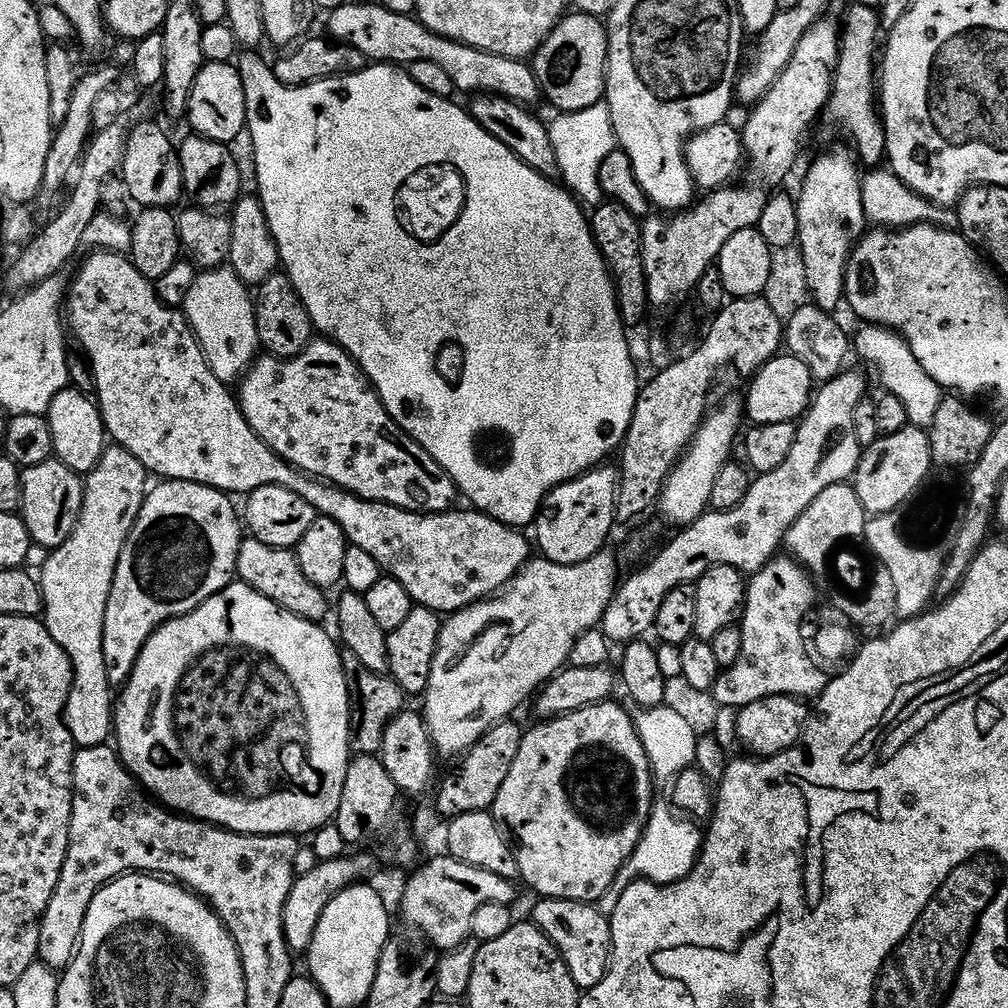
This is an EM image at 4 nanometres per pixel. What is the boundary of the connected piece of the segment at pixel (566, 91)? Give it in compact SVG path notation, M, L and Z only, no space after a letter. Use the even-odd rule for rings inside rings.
M572 10L557 23L556 27L544 37L530 56L530 67L535 74L543 95L553 104L553 109L562 112L582 110L591 104L601 103L606 83L606 61L610 55L608 50L609 33L604 33L601 17L591 16L579 10Z

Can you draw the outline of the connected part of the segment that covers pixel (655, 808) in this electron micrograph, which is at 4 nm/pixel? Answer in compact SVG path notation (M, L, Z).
M653 799L652 812L648 816L646 826L632 848L632 853L624 859L618 874L612 879L613 887L621 889L632 880L653 880L655 884L669 884L681 880L696 865L696 857L700 854L701 833L684 812L677 809L671 799Z

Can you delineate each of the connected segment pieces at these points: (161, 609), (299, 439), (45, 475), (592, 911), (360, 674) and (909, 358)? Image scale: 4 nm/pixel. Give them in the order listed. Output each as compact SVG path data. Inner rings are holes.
M164 478L156 483L147 489L138 518L122 546L110 594L106 598L102 618L102 662L106 662L106 678L114 686L123 685L128 679L146 638L150 638L159 624L194 610L194 606L231 584L236 576L242 520L238 508L232 505L233 497L227 492L219 492L216 488L189 480Z
M313 338L301 350L297 356L274 356L271 354L260 354L253 359L250 367L238 381L238 403L246 422L266 442L270 450L274 450L278 455L292 465L293 468L307 472L310 476L315 476L327 483L343 488L345 492L352 492L364 500L377 500L383 504L393 504L399 508L405 508L411 512L447 512L453 507L452 504L458 500L458 489L455 482L446 474L446 470L437 460L428 453L417 440L405 434L392 420L392 415L384 409L384 404L380 401L380 395L376 393L372 383L368 381L368 375L360 369L359 364L351 354L340 344L331 338Z
M49 458L34 462L34 466L20 468L20 507L18 515L24 519L26 530L37 549L57 548L74 530L84 497L81 473L70 470L66 462Z
M545 896L535 902L537 904L532 908L531 923L538 925L542 934L546 934L550 942L554 942L562 962L566 962L566 970L570 970L570 978L574 978L577 989L587 990L602 982L612 953L609 917L605 913L603 916L596 909L597 905L587 900Z
M344 650L340 653L348 691L348 747L353 753L379 753L382 734L388 723L405 707L406 693L396 679L383 672L370 670L358 660L358 654Z
M882 324L859 325L861 328L852 336L853 351L876 370L882 387L887 393L896 396L906 410L907 421L914 426L927 428L933 421L933 414L942 397L941 385L930 378L928 372L922 370L922 366L914 358L909 346L903 337L893 329L886 328Z

